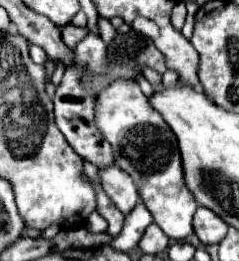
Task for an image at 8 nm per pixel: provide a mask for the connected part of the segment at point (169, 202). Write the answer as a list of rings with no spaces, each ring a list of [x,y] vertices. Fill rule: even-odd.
[[[117,79],[109,85],[109,89],[97,97],[95,125],[111,143],[115,163],[133,177],[145,207],[153,215],[153,221],[171,239],[181,241],[191,235],[191,219],[197,209],[197,201],[185,183],[177,137],[171,133],[171,127],[167,127],[163,117],[149,105],[149,99],[141,93],[139,83]]]

